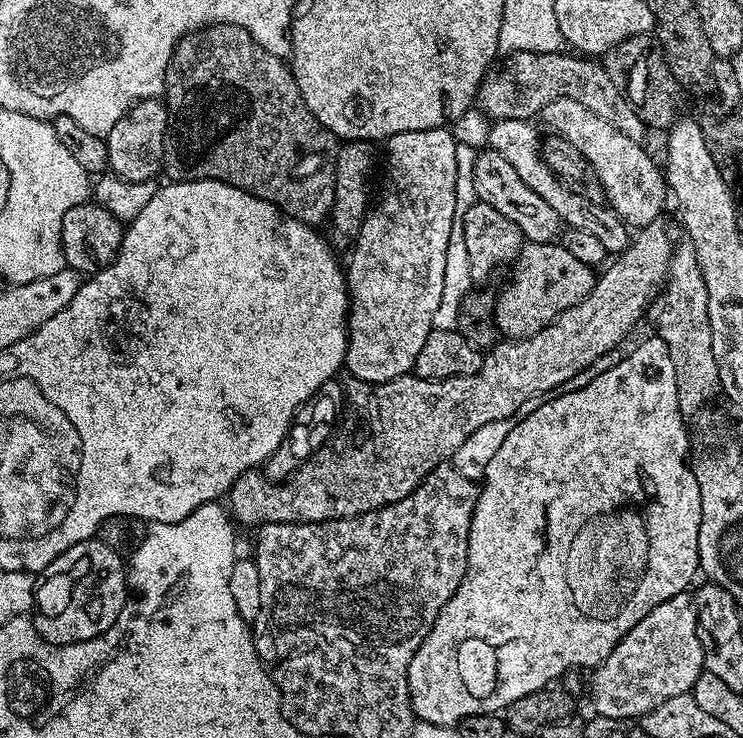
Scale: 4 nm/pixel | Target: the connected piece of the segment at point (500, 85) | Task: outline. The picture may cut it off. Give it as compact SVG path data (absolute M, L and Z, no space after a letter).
M564 50L559 52L517 52L514 60L516 60L516 64L510 65L509 68L497 67L495 71L485 76L484 81L480 84L478 108L481 108L489 116L489 121L531 121L533 118L539 117L543 108L550 106L550 102L554 102L558 98L570 98L574 102L582 102L582 106L586 106L586 110L594 110L594 114L598 114L598 118L606 118L606 122L610 122L610 126L622 130L622 134L626 134L626 138L637 142L644 140L646 126L640 121L638 114L622 94L622 90L618 90L618 86L614 86L610 74L606 74L603 63L592 58L585 58L580 54L569 54Z

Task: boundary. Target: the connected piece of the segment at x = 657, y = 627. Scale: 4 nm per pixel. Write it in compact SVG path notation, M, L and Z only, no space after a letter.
M680 592L674 598L666 598L610 654L597 668L591 669L592 676L592 700L590 706L599 710L606 718L631 722L632 719L642 718L650 710L662 706L666 698L678 698L678 694L689 694L695 686L695 682L704 669L704 656L702 642L698 638L698 622L696 621L696 601L688 592Z

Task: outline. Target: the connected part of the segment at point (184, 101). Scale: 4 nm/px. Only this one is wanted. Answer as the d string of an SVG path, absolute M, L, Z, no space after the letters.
M213 24L195 34L185 36L172 52L172 58L164 75L164 87L168 115L171 119L168 121L168 135L164 137L163 167L166 172L172 175L169 177L173 181L217 180L223 184L240 188L243 192L248 192L260 200L270 202L285 216L290 216L293 220L301 220L304 224L320 226L323 220L325 223L329 219L335 202L338 137L330 130L326 130L326 126L322 126L322 122L318 122L318 118L314 118L314 114L310 114L310 110L298 90L298 82L292 77L291 67L281 57L266 51L246 29L240 28L236 24Z

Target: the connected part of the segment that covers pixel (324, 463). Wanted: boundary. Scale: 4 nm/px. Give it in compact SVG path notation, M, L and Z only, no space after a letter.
M667 219L650 222L631 237L630 243L599 273L590 294L574 306L553 318L538 334L525 340L501 339L487 349L479 372L469 376L455 376L445 380L423 380L414 374L397 380L371 384L348 376L343 381L343 399L346 407L342 422L348 428L337 431L307 460L301 460L296 469L281 484L253 470L242 474L226 494L226 504L237 525L240 524L321 524L327 520L345 520L385 508L410 496L435 468L451 461L455 452L474 430L490 422L512 420L523 404L531 405L557 390L563 389L574 374L582 374L592 364L600 364L607 352L612 352L632 332L632 327L647 313L649 304L656 299L668 278L668 264L672 261L674 239L668 233Z

